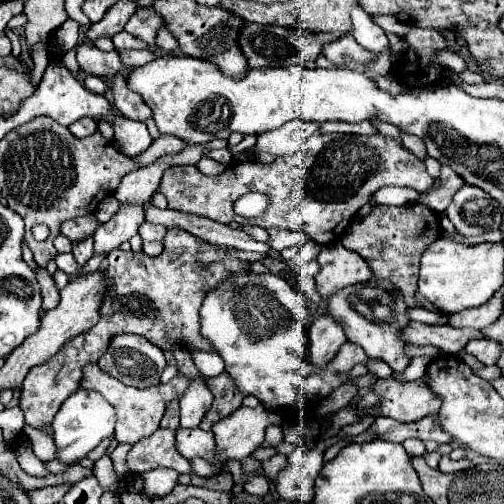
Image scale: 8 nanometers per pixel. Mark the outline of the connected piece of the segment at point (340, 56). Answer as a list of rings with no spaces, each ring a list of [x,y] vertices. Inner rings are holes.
[[[345,34],[339,40],[325,44],[323,56],[327,60],[331,60],[335,64],[343,64],[343,66],[359,66],[359,64],[373,60],[373,52],[367,52],[361,44],[357,44],[351,34]]]

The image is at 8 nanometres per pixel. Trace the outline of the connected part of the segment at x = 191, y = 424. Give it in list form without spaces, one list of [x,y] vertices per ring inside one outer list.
[[[193,380],[191,388],[183,394],[181,404],[181,426],[183,428],[199,428],[201,418],[205,416],[205,412],[211,408],[213,402],[213,394],[211,390],[201,382],[201,380]]]

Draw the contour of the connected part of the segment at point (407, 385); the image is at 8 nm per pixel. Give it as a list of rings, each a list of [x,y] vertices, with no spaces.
[[[395,378],[375,380],[371,386],[383,400],[371,408],[373,416],[387,416],[397,422],[417,422],[429,414],[437,414],[439,396],[431,394],[423,380],[397,382]]]

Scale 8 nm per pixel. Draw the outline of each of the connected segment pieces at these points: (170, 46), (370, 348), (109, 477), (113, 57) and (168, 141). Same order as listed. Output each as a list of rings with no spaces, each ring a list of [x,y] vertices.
[[[161,28],[161,30],[159,30],[157,46],[161,46],[163,50],[169,50],[169,52],[173,52],[175,48],[179,48],[179,44],[175,44],[175,38],[173,38],[173,34],[167,32],[167,28]]]
[[[353,284],[353,286],[347,286],[347,288],[343,288],[343,290],[339,290],[339,292],[335,292],[333,296],[329,296],[327,298],[327,310],[329,310],[329,316],[333,318],[335,316],[335,320],[343,326],[343,330],[345,330],[345,336],[351,340],[351,342],[355,342],[355,344],[359,344],[365,352],[367,352],[367,356],[371,356],[371,358],[381,358],[381,360],[385,360],[395,372],[403,372],[405,368],[407,368],[407,364],[409,364],[409,358],[403,354],[403,342],[397,338],[397,330],[401,328],[401,324],[405,324],[405,312],[401,310],[401,312],[397,312],[395,310],[395,304],[393,304],[393,316],[389,318],[389,320],[385,320],[383,324],[379,324],[379,322],[375,322],[375,320],[367,320],[365,316],[361,316],[355,308],[353,308],[353,304],[351,304],[351,300],[353,298],[357,298],[357,294],[359,294],[359,284]]]
[[[111,438],[111,444],[109,444],[107,452],[95,462],[95,476],[97,476],[103,490],[119,490],[119,492],[123,492],[125,488],[123,488],[123,484],[119,484],[119,480],[115,480],[113,464],[111,464],[111,458],[109,458],[111,450],[115,450],[117,444],[119,444],[117,438]]]
[[[91,42],[79,44],[77,62],[79,62],[81,70],[85,70],[87,74],[93,74],[93,76],[99,76],[99,78],[107,78],[107,80],[111,80],[113,76],[117,76],[125,68],[123,62],[121,62],[121,54],[117,50],[101,52]]]
[[[161,136],[157,138],[151,148],[147,148],[147,152],[143,152],[143,156],[137,156],[135,160],[139,160],[139,166],[147,166],[147,160],[155,160],[155,156],[165,156],[165,154],[179,154],[187,148],[189,144],[183,138],[177,136]]]

